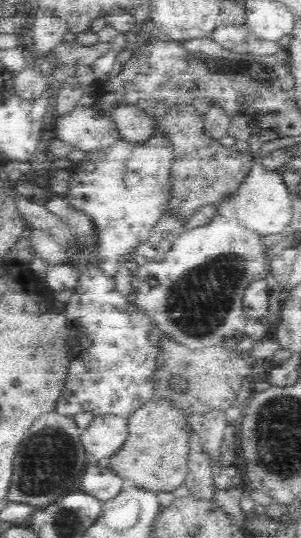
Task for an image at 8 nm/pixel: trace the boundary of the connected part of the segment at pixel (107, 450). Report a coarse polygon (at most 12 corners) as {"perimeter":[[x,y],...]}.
{"perimeter":[[94,416],[80,441],[88,456],[115,455],[128,435],[128,420]]}

